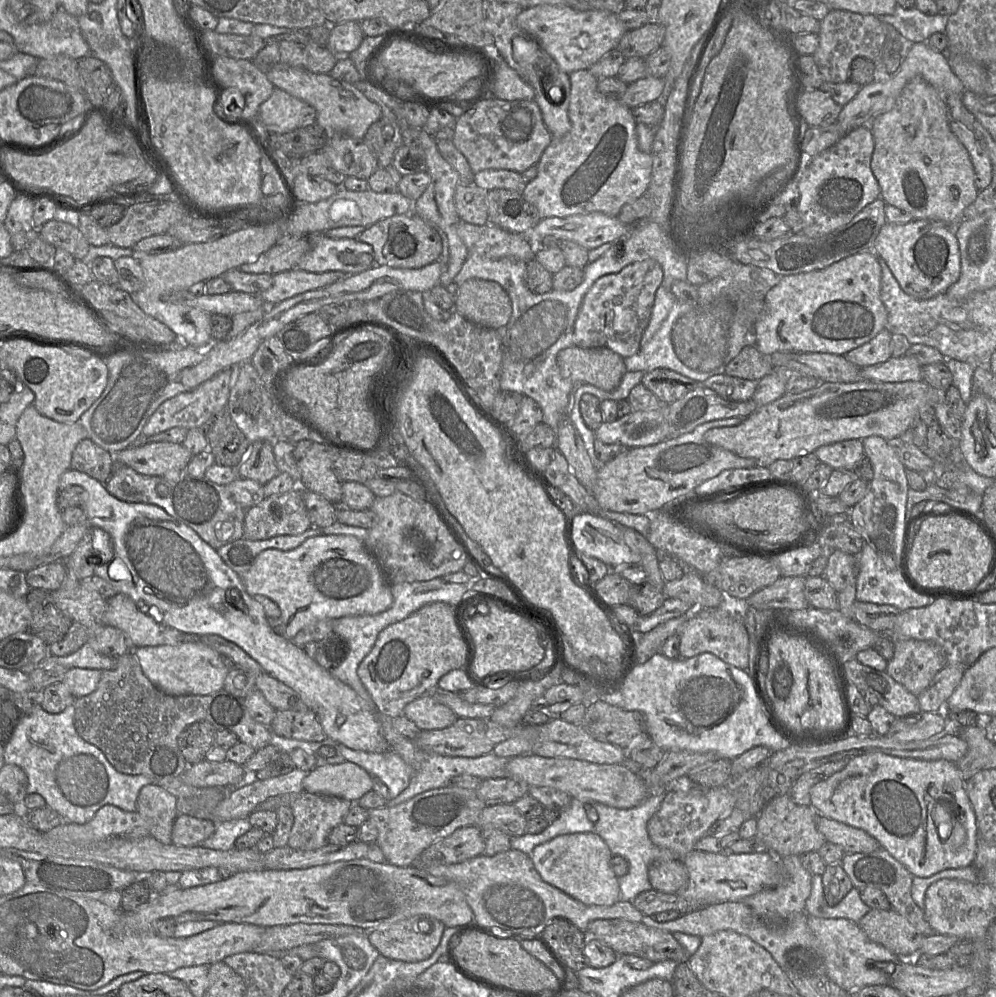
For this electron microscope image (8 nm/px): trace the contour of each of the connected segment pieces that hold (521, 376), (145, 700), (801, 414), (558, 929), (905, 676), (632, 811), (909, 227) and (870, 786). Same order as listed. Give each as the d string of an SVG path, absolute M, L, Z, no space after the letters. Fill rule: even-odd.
M622 242L613 246L599 259L588 263L584 269L583 282L572 291L552 289L544 294L532 292L526 284L526 262L513 258L490 259L468 251L468 255L454 282L460 286L471 278L495 281L508 293L512 302L509 322L497 329L502 351L500 388L514 391L535 400L543 412L543 423L551 427L555 434L561 422L567 419L569 393L576 384L564 378L557 365L557 355L561 350L574 346L574 324L582 301L596 280L620 272L623 261L630 255L617 253Z
M133 651L119 656L114 667L103 670L97 688L86 696L75 698L73 704L74 726L77 733L88 743L98 747L117 771L131 775L145 775L153 779L153 784L161 780L172 780L187 769L188 763L178 747L178 737L194 722L207 721L216 730L231 731L237 735L240 742L248 744L255 750L268 745L271 739L269 727L251 717L244 698L224 689L207 695L167 695L146 677Z
M860 380L852 383L820 382L818 386L798 394L784 394L777 400L758 407L739 425L709 429L705 440L734 454L756 460L759 467L769 467L777 460L793 460L795 457L814 453L823 445L851 439L863 440L880 436L886 440L902 436L920 418L920 409L934 406L943 400L943 393L923 380L902 383L886 383Z
M556 917L548 923L541 935L567 968L578 972L587 966L584 947L588 935L575 924L565 918Z
M895 640L894 656L888 661L886 672L910 693L918 696L947 664L944 650L935 642Z
M653 792L640 805L632 808L615 808L596 801L587 801L598 813L594 831L604 840L613 855L620 855L629 863L628 872L618 877L620 899L632 902L641 892L651 890L648 877L649 866L657 860L672 861L678 857L672 851L655 845L649 837L647 822L660 808L666 792Z
M937 221L886 222L874 241L874 249L876 258L878 255L887 263L901 289L916 299L946 293L960 277L961 259L954 229Z
M870 752L850 758L845 768L814 785L810 790L810 800L818 814L869 833L881 848L901 862L913 876L929 877L944 869L972 866L975 860L979 845L977 817L965 783L956 763L948 760L927 761ZM938 801L949 804L954 820L959 821L966 830L967 840L957 850L952 850L939 836L934 820L934 807Z

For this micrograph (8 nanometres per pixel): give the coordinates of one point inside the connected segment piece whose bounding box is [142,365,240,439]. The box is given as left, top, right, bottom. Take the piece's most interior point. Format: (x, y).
(193, 409)

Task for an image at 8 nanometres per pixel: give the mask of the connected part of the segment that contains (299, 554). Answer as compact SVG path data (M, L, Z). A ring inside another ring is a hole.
M320 534L307 538L293 550L263 550L257 555L250 569L240 577L250 596L266 596L279 606L283 637L287 640L292 640L298 631L319 620L375 615L386 611L393 603L391 584L386 581L378 562L363 540L353 535Z

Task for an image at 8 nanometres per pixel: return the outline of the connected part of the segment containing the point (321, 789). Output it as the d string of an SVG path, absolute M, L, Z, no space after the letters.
M346 761L340 764L316 766L302 782L303 791L325 794L357 802L373 790L372 776L359 765Z

